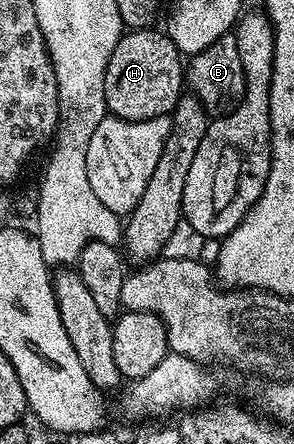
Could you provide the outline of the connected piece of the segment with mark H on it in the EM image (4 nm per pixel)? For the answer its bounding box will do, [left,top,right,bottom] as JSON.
[105,27,185,122]

